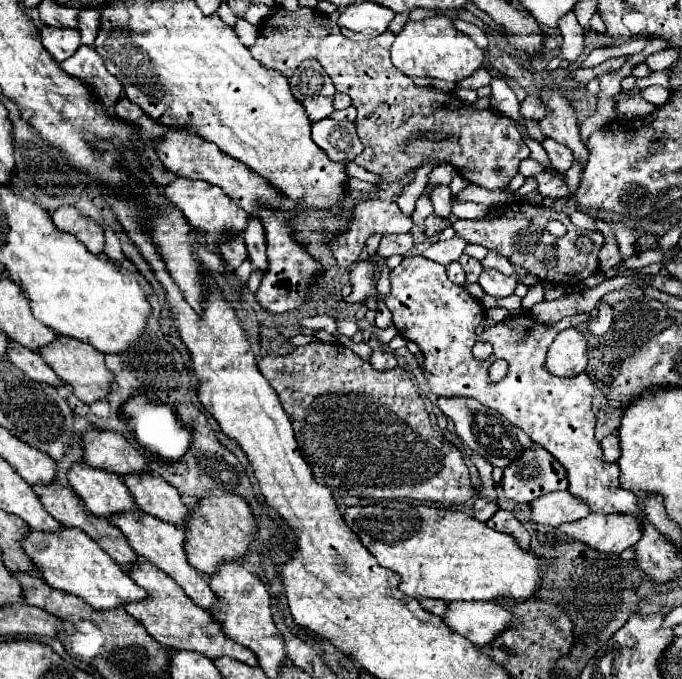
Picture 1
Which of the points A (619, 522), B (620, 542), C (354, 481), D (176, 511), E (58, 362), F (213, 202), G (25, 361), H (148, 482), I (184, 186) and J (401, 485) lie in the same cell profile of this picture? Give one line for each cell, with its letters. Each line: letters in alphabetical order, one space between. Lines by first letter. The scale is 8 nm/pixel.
A B
C J
D H
E
F I
G

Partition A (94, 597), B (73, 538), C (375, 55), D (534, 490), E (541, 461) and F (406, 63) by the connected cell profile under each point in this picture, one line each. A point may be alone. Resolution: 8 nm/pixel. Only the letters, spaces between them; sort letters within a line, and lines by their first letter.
A B
C
D E
F

